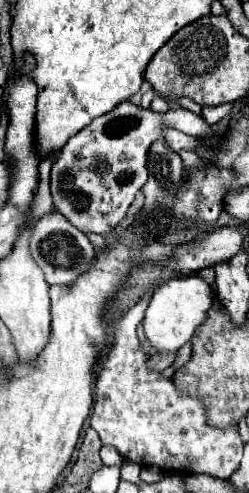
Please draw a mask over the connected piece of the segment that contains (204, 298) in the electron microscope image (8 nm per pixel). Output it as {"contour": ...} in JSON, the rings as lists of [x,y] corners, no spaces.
{"contour":[[[189,275],[189,277],[167,279],[155,289],[151,303],[145,311],[143,319],[145,337],[159,353],[177,353],[191,339],[195,327],[207,317],[207,309],[211,307],[211,303],[213,303],[213,291],[203,281],[203,277]]]}

